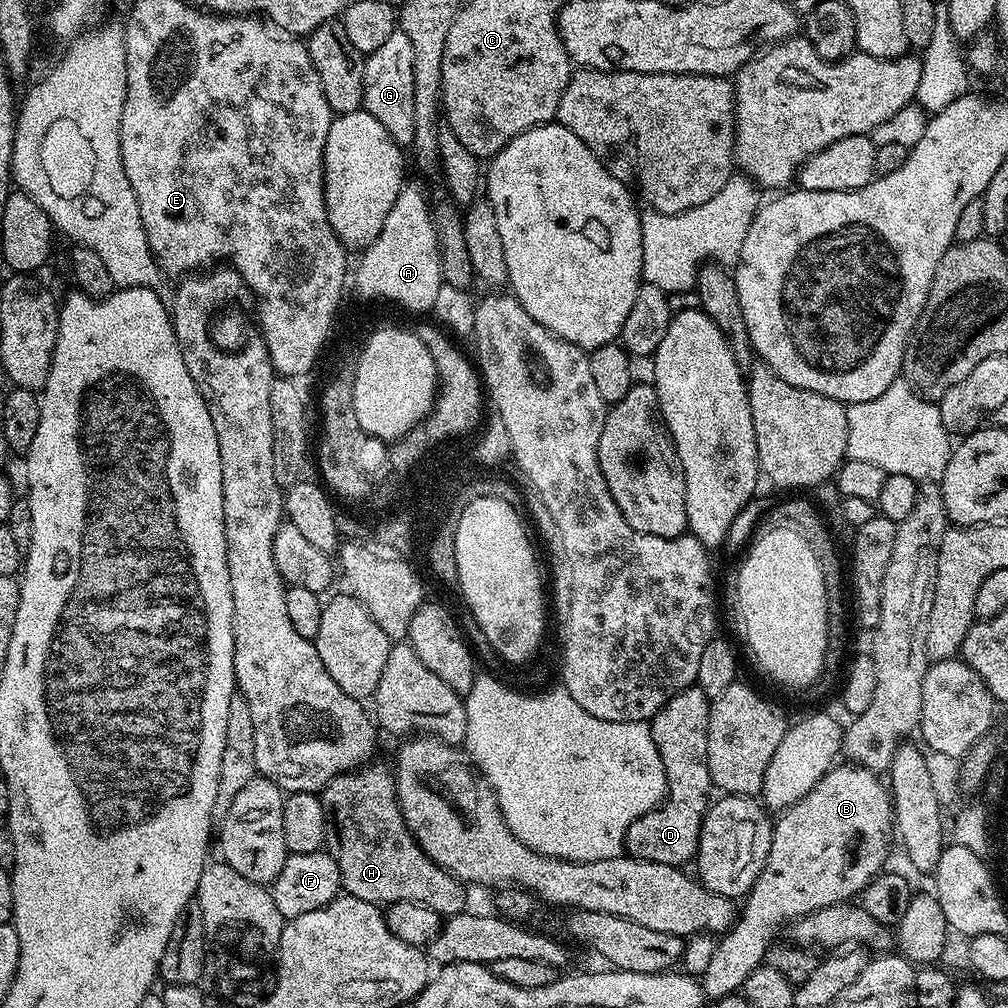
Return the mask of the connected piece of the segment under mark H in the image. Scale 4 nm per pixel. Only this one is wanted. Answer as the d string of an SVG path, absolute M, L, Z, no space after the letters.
M369 762L352 772L335 776L323 792L319 793L322 810L328 815L324 843L334 862L338 862L341 889L347 895L362 898L371 904L418 902L422 906L430 906L430 910L434 910L442 918L458 915L469 907L469 889L442 866L434 863L418 846L412 832L404 824L402 810L396 801L396 781L389 765L387 768L384 764L376 763Z

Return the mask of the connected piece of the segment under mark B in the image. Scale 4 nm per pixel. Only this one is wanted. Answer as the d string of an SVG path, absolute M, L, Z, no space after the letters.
M851 762L842 764L831 768L816 783L814 790L806 794L806 798L784 809L773 823L770 854L766 858L766 866L762 866L754 886L748 891L747 896L743 897L736 921L717 939L710 964L698 978L700 988L709 1001L715 1002L727 996L737 995L743 989L746 978L750 978L750 974L754 974L754 970L764 964L764 956L777 939L776 931L780 927L784 928L802 916L822 910L823 907L845 903L859 897L864 887L879 876L885 867L888 835L891 837L894 832L889 789L885 781L883 784L880 781L883 779L868 768Z

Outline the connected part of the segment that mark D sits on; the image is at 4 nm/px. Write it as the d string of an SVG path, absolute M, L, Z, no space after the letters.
M693 686L682 690L658 714L650 721L654 746L658 746L658 754L664 763L664 771L668 774L668 790L666 799L660 807L652 809L644 816L639 816L626 830L624 835L624 852L639 860L650 862L662 862L663 864L675 864L684 866L695 857L698 850L698 838L700 837L700 824L704 820L704 814L708 810L710 797L714 792L714 785L708 769L708 755L706 754L706 742L708 741L708 705L710 698L699 686Z

